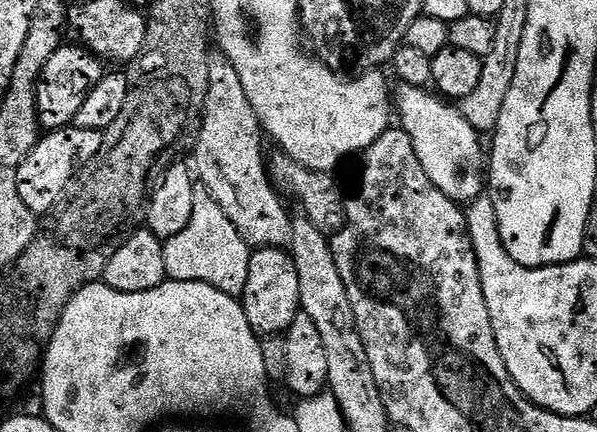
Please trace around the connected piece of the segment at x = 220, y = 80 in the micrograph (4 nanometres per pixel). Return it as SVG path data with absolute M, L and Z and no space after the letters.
M212 56L208 60L208 95L204 105L204 119L200 125L200 135L194 147L196 162L200 165L198 170L199 181L214 196L218 208L226 212L226 220L238 228L238 236L249 248L262 246L287 247L292 241L292 219L284 207L285 199L281 197L275 186L272 185L271 177L266 165L266 154L264 158L264 142L262 127L250 100L246 96L246 88L242 88L242 80L238 80L238 72L234 72L234 64L223 56Z

